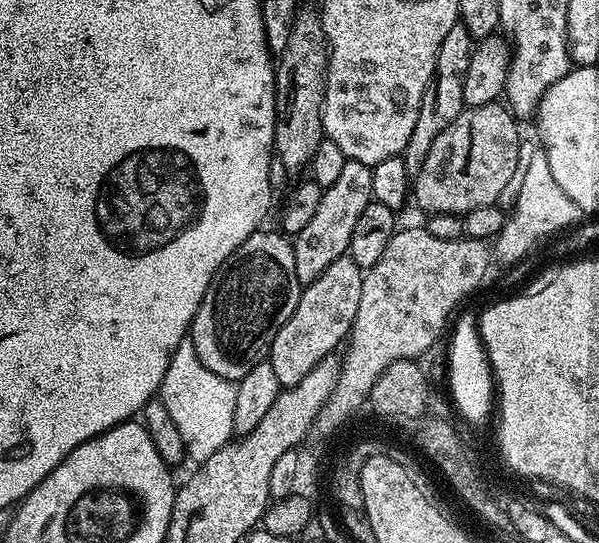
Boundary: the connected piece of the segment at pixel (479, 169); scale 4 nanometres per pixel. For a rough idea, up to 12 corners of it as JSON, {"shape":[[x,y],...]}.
{"shape":[[504,103],[466,108],[411,184],[425,214],[497,204],[523,136]]}

